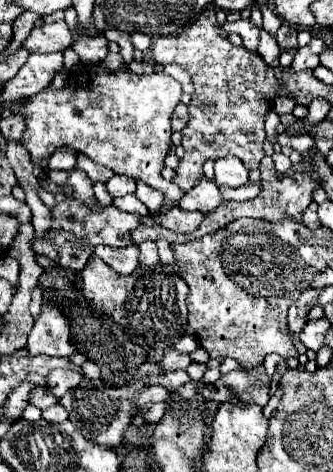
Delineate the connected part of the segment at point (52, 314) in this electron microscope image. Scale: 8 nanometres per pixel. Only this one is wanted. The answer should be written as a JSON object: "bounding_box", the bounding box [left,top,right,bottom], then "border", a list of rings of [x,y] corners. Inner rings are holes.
{"bounding_box":[27,299,77,357],"border":[[[43,299],[41,313],[37,315],[31,335],[27,339],[29,353],[47,353],[57,357],[67,357],[77,353],[69,339],[69,321],[53,299]]]}

